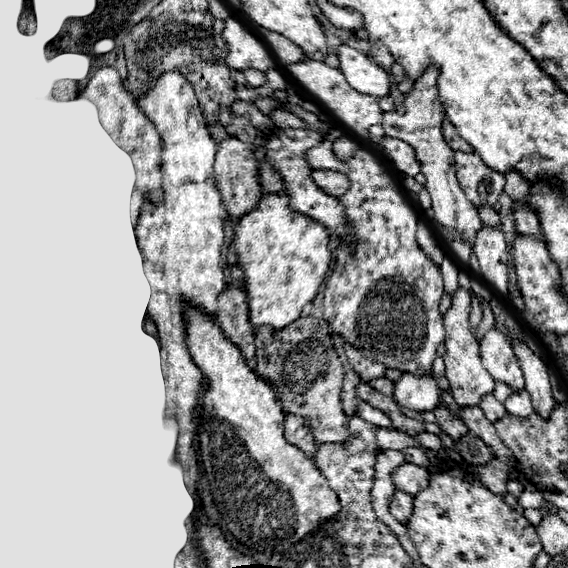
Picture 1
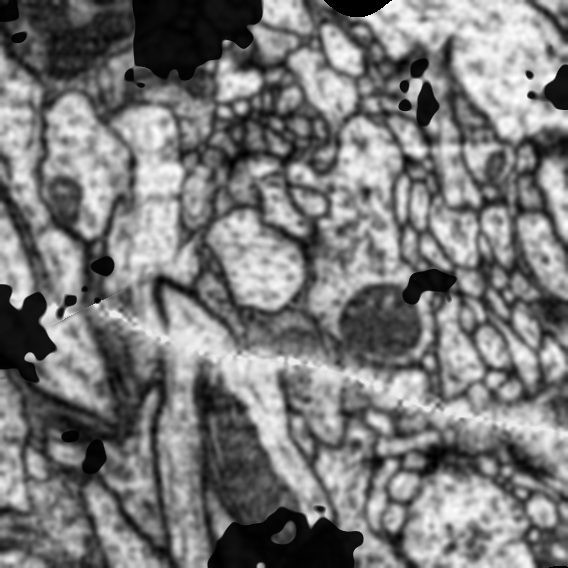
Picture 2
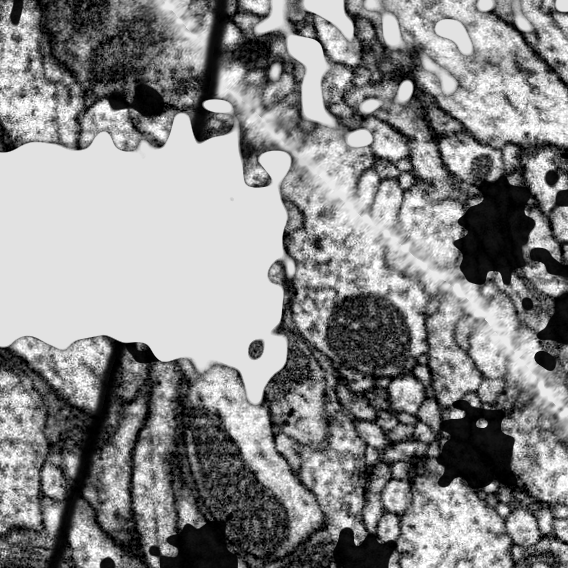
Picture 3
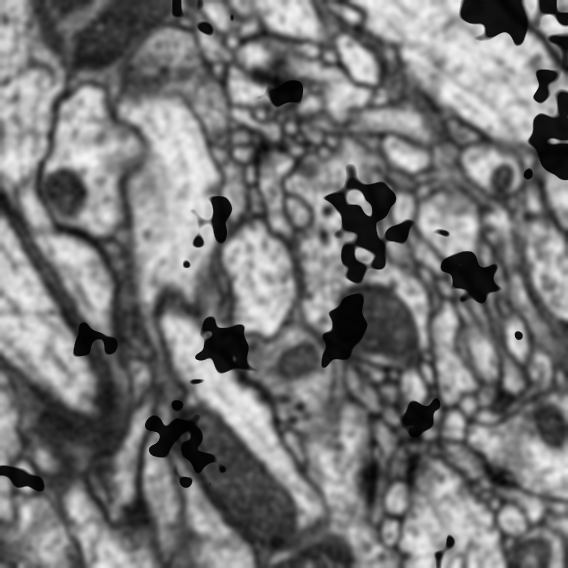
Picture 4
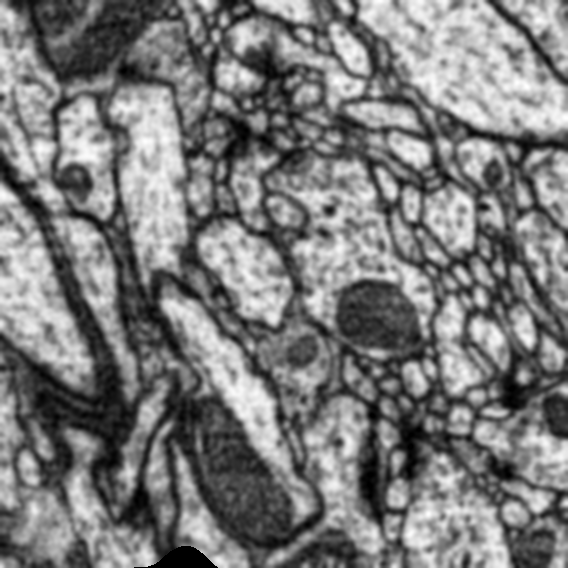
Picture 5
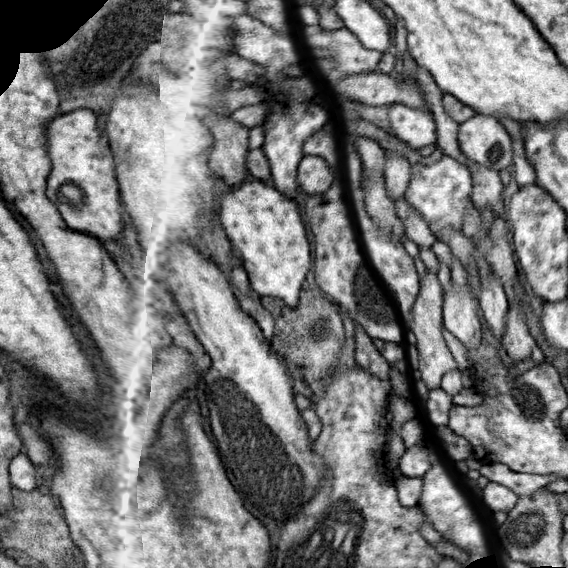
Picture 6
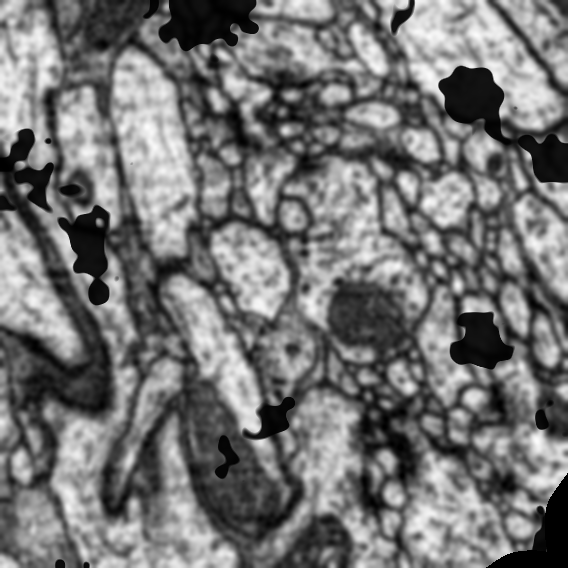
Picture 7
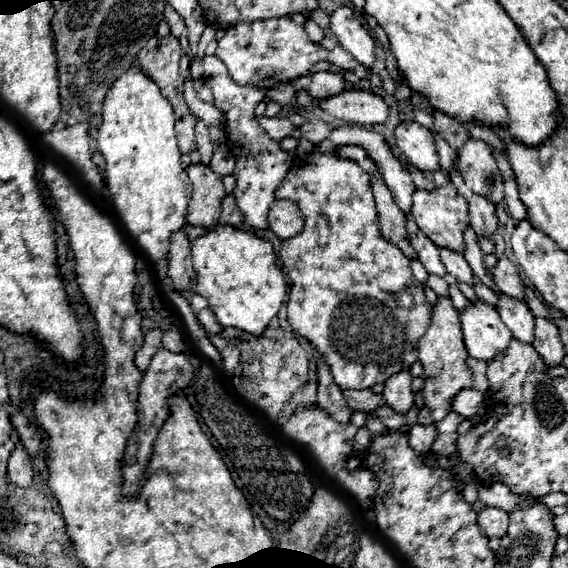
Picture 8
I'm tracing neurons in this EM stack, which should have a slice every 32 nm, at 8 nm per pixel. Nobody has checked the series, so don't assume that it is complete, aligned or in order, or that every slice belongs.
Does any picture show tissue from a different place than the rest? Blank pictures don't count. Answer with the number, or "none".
none

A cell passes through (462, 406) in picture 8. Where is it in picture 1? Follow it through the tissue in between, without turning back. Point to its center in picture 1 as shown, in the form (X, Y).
(494, 410)

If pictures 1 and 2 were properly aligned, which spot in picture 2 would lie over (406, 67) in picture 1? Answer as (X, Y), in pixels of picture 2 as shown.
(386, 43)

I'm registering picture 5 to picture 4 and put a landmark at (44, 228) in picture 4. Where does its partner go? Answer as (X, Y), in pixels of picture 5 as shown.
(63, 213)

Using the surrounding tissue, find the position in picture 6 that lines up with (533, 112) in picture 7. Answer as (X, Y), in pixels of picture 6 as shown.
(537, 97)

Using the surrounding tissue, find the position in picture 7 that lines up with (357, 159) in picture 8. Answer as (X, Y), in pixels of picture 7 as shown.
(366, 162)

